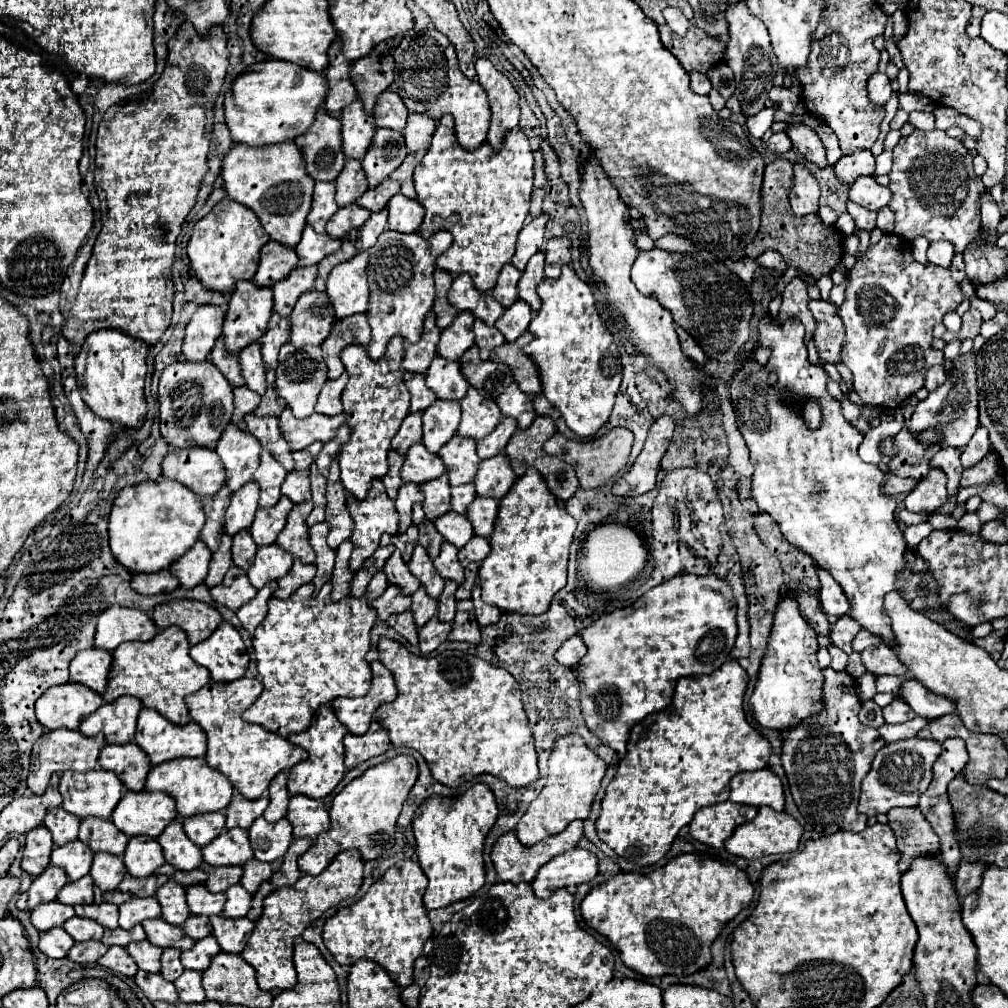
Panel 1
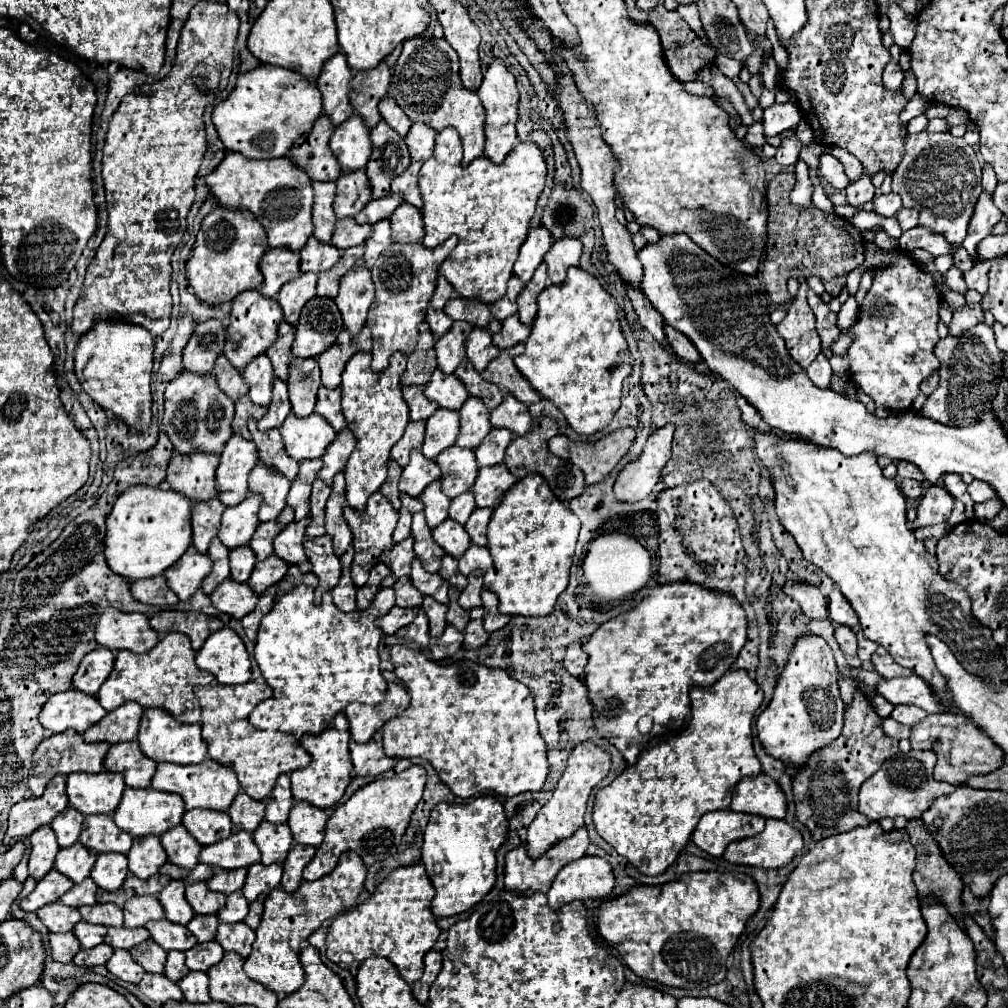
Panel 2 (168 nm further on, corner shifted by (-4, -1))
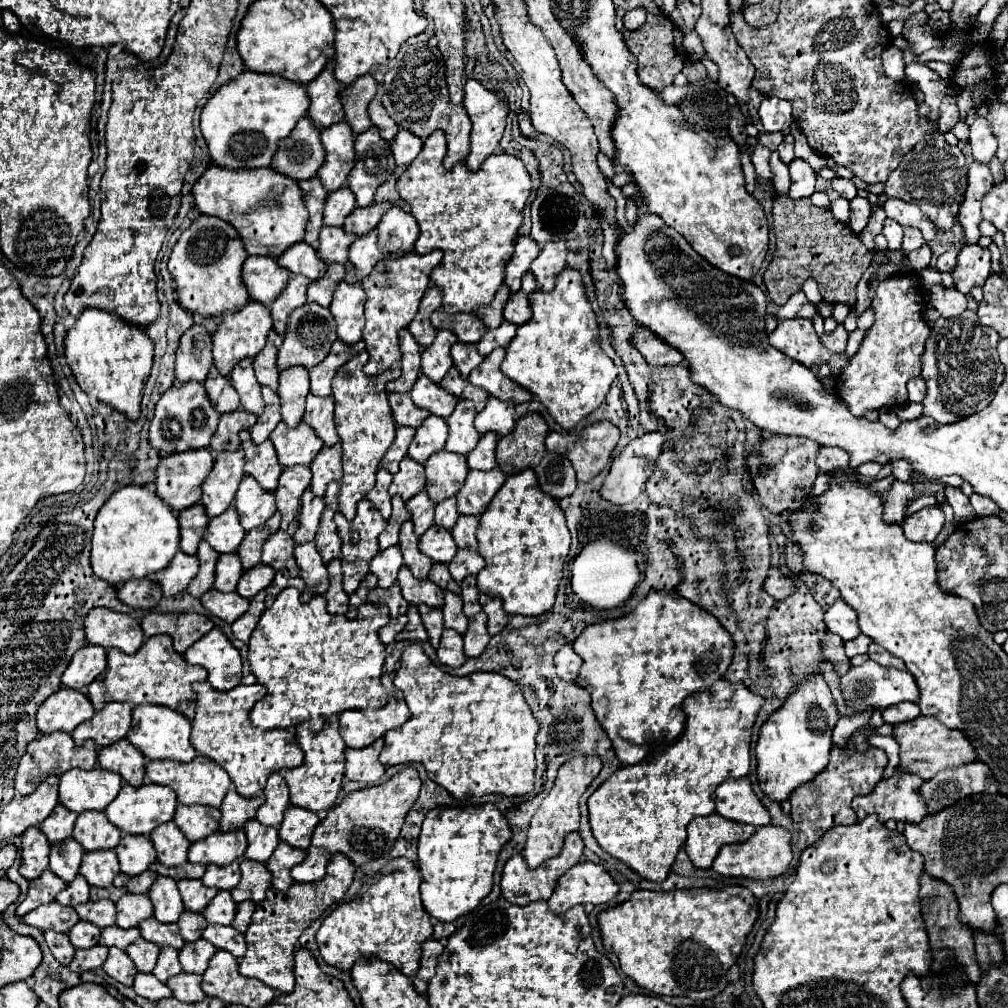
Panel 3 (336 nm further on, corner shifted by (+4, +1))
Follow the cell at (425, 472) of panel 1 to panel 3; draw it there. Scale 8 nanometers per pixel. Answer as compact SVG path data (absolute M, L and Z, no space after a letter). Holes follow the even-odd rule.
M406 456L400 462L400 472L394 474L394 480L392 480L388 492L390 492L390 496L396 496L398 494L406 502L412 496L416 496L418 492L422 492L424 490L424 484L426 484L424 466Z

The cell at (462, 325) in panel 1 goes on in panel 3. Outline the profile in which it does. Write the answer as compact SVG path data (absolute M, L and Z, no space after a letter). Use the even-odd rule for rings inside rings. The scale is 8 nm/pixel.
M438 330L436 340L422 352L422 374L432 382L440 382L444 374L452 368L450 348L456 342L456 336L448 330Z

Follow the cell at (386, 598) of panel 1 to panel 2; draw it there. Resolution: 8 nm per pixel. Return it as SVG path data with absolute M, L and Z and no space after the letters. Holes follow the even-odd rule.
M392 606L388 614L384 614L382 618L378 618L376 626L378 626L378 628L382 628L382 632L384 632L384 634L394 634L398 628L408 626L408 624L416 618L418 610L420 610L420 608L402 610L400 606Z

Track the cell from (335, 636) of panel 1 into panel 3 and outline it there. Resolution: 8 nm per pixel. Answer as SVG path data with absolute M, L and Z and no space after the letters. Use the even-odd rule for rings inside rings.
M284 588L274 604L262 614L248 642L250 670L268 690L264 700L256 702L250 712L252 724L264 730L308 724L310 730L318 730L332 714L340 714L344 710L378 710L386 706L386 690L380 684L386 652L378 638L378 630L386 622L390 622L386 608L378 608L370 602L360 604L358 616L348 620L346 616L328 614L324 596L314 596L308 604L302 604L296 588Z

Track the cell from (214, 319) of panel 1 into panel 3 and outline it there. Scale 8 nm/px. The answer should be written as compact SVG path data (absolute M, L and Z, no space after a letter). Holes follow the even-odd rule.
M202 326L188 328L176 352L178 382L204 382L212 364L212 336Z

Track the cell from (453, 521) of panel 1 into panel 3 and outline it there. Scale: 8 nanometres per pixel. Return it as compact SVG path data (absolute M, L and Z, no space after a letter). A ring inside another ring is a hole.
M438 526L428 528L420 536L418 548L432 562L442 562L442 564L450 564L450 560L454 558L456 550L458 550L456 544L454 544L454 540L452 540L452 534L446 528L438 528Z

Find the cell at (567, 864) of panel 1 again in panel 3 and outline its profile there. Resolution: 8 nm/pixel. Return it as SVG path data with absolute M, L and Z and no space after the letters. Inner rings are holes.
M582 862L570 868L560 880L548 900L552 912L562 914L576 904L606 904L620 892L612 876L592 862Z

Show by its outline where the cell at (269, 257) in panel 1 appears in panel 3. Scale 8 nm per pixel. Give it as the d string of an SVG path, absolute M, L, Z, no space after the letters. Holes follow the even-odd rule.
M248 256L242 268L242 280L248 288L250 300L270 306L280 292L286 288L290 272L278 268L276 260L270 256Z

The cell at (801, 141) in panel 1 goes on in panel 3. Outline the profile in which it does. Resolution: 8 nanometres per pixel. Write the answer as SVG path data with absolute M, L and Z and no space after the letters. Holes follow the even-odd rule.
M836 178L836 180L832 180L830 184L832 184L832 188L834 188L834 190L836 190L842 198L846 198L846 200L852 200L852 198L856 196L856 192L858 192L852 180L842 180L842 178Z

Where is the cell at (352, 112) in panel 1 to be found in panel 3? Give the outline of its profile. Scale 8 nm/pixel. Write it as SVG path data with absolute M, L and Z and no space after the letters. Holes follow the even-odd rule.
M340 122L322 130L320 138L326 158L316 176L328 192L334 192L346 184L348 172L354 166L354 136L350 126Z

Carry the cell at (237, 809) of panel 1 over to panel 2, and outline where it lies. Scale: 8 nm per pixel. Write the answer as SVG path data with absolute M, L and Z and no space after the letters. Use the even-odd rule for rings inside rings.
M240 792L228 810L232 818L232 832L238 832L238 830L254 832L258 824L264 820L264 810L270 800L272 800L270 796L264 800L252 800L248 794Z

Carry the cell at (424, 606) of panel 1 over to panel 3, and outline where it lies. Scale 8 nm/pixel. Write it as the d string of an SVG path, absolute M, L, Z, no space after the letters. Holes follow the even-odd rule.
M420 604L418 606L418 612L422 616L422 622L428 630L428 636L430 636L430 644L434 648L438 648L440 644L440 636L442 636L442 630L444 630L444 620L442 620L442 610L440 608L430 608L426 604Z

